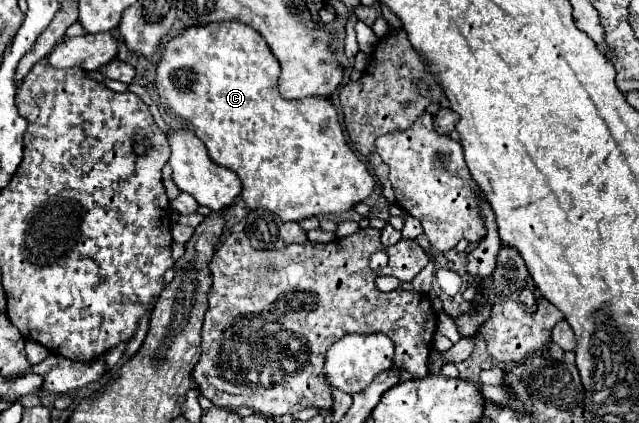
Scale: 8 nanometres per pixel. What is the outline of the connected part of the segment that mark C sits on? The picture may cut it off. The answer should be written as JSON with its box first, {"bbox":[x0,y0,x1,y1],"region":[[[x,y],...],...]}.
{"bbox":[156,22,376,222],"region":[[[216,22],[192,26],[164,46],[162,60],[158,62],[156,90],[160,102],[170,106],[184,120],[186,128],[204,142],[208,156],[238,174],[248,208],[268,208],[284,222],[346,214],[372,194],[376,182],[368,166],[346,144],[334,104],[320,96],[286,100],[278,92],[278,76],[280,64],[256,30],[242,22]]]}

